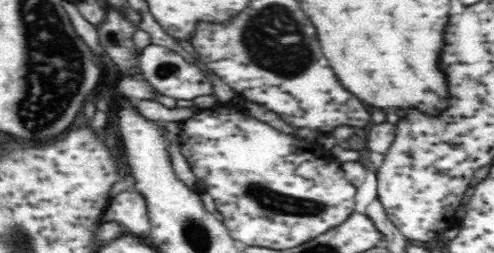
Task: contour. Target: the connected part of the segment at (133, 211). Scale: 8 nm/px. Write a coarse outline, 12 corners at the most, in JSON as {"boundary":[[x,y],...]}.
{"boundary":[[120,193],[102,223],[118,221],[134,235],[151,227],[144,197]]}

